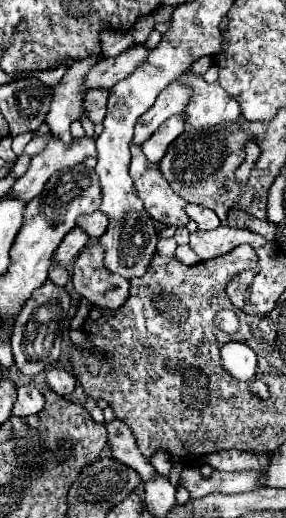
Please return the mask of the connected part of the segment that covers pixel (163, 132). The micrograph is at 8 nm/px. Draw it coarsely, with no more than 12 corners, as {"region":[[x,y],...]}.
{"region":[[182,115],[170,117],[142,151],[150,165],[158,163],[166,147],[184,131]]}

